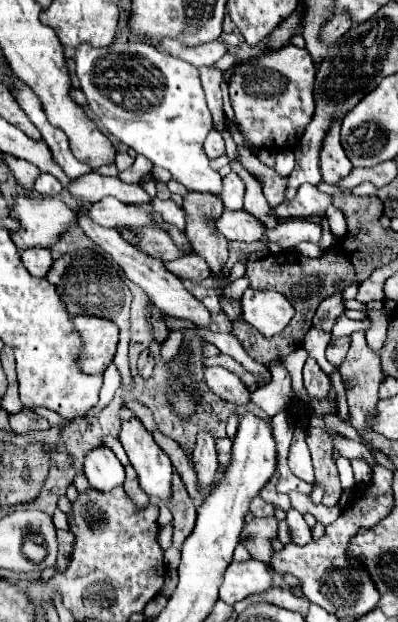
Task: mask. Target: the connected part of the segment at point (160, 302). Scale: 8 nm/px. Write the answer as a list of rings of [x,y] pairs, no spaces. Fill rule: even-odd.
[[[81,218],[79,226],[85,230],[85,234],[97,242],[105,252],[109,252],[113,256],[113,260],[125,270],[125,274],[129,278],[133,278],[133,282],[137,286],[141,286],[145,290],[145,294],[149,296],[149,300],[153,300],[155,306],[159,306],[163,312],[167,312],[169,316],[173,318],[181,318],[181,320],[189,320],[193,322],[195,326],[207,326],[211,316],[209,316],[209,310],[183,286],[183,282],[165,268],[165,264],[157,258],[149,258],[147,254],[139,252],[137,248],[133,248],[129,242],[125,242],[121,238],[121,234],[115,230],[115,228],[101,228],[97,226],[95,222],[89,222],[89,218]]]

